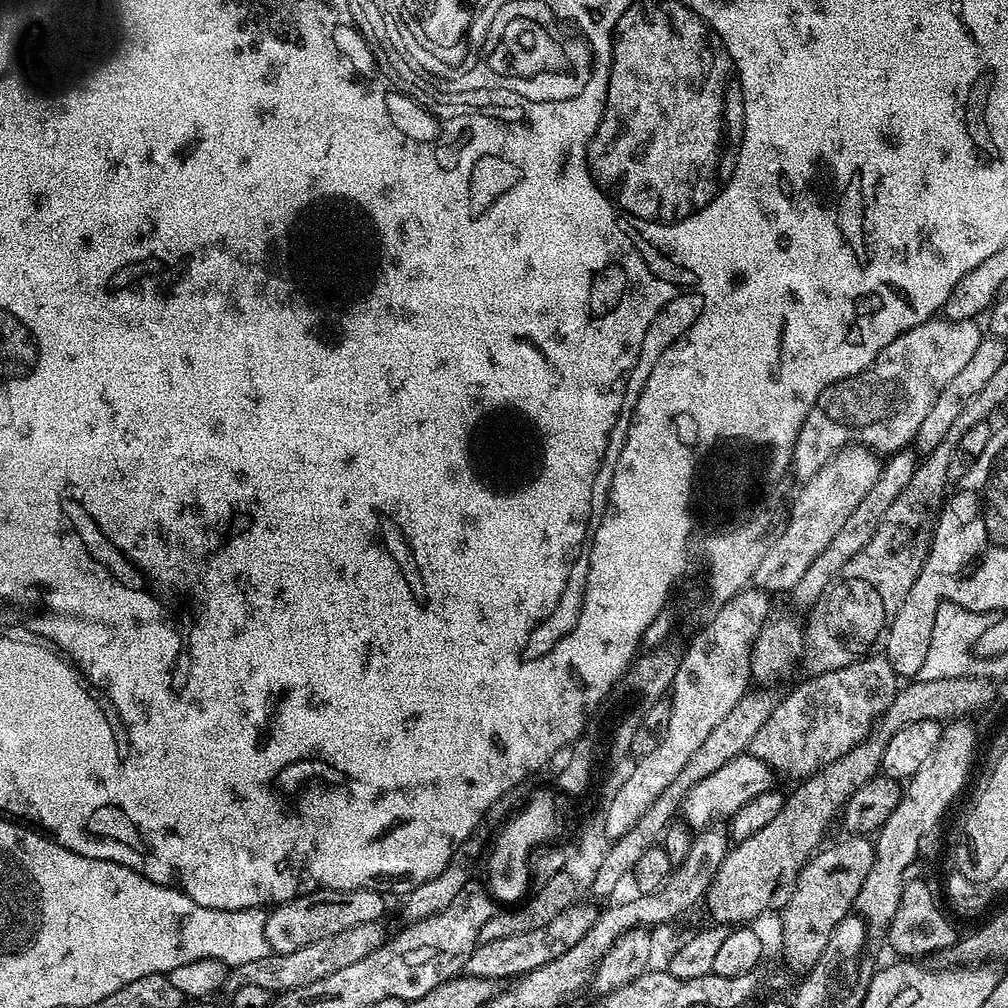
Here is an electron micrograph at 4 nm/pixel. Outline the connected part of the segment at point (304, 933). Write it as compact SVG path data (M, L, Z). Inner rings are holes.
M359 888L357 892L343 893L342 899L303 900L297 898L286 904L277 904L267 913L268 921L264 933L268 947L273 953L296 951L316 940L327 939L340 931L350 930L362 923L383 921L385 893L374 892L370 888ZM344 900L344 904L342 901Z

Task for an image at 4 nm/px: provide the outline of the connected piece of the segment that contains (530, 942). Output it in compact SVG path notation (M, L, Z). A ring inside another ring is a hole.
M572 903L561 910L556 916L550 918L545 925L536 929L528 930L522 934L514 934L512 937L498 938L496 941L486 941L477 943L475 948L463 961L463 971L469 976L481 976L493 982L499 980L507 981L509 978L519 978L526 972L533 972L546 962L558 958L582 938L594 926L594 922L599 918L601 909L595 908L592 904Z

